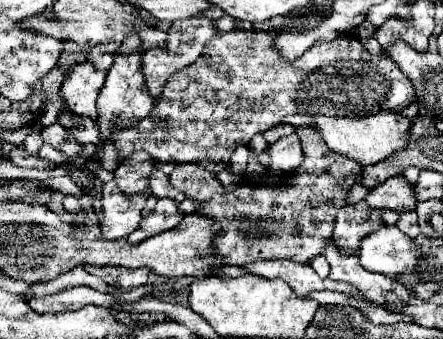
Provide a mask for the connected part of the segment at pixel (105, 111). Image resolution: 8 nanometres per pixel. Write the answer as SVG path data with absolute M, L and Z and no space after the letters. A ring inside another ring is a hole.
M129 33L125 37L125 41L121 43L121 53L125 57L125 63L119 63L119 57L115 57L115 63L109 69L105 87L99 93L99 101L97 101L97 105L99 105L97 125L101 129L103 139L107 139L113 117L123 117L125 119L123 123L129 125L129 121L133 121L133 119L147 117L153 109L153 103L155 103L155 99L151 97L151 93L145 87L145 75L143 75L143 65L141 65L141 39L135 33Z

